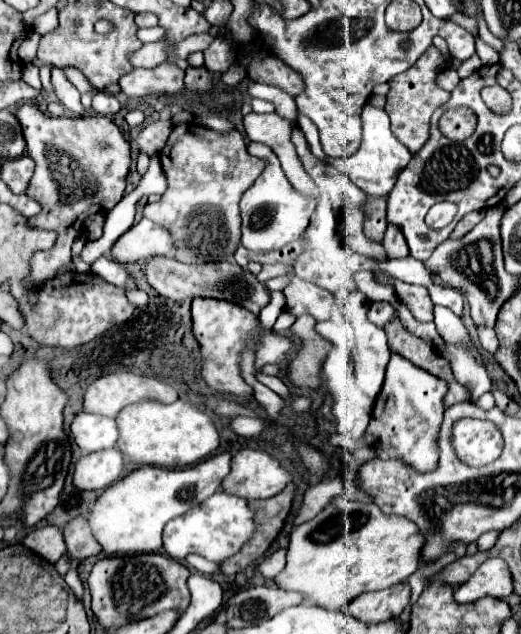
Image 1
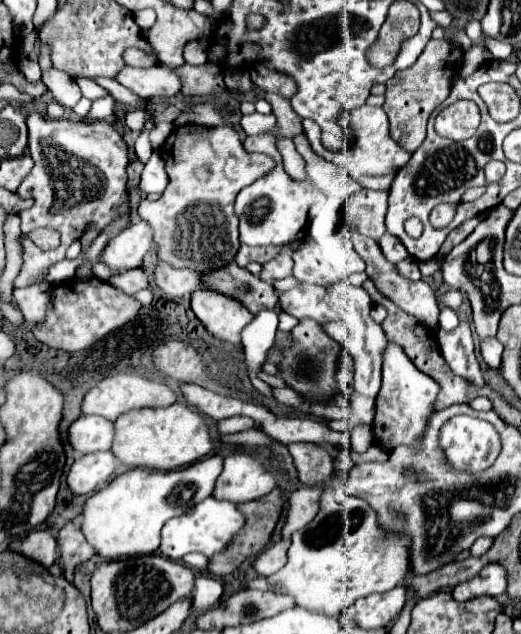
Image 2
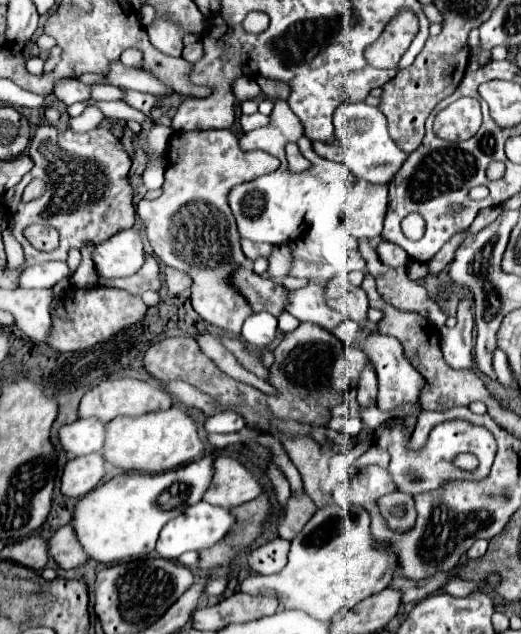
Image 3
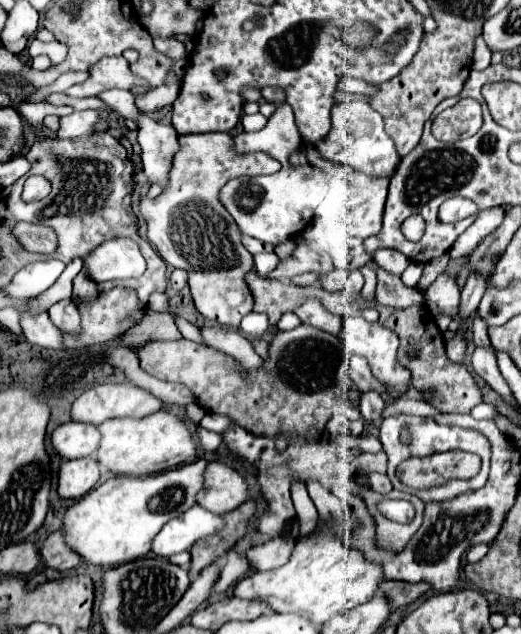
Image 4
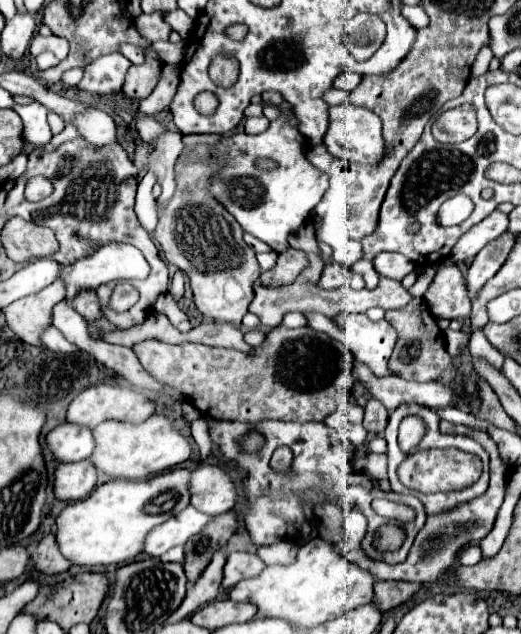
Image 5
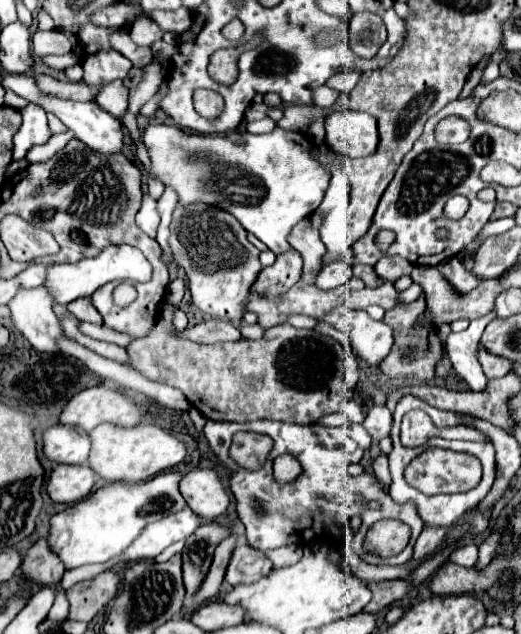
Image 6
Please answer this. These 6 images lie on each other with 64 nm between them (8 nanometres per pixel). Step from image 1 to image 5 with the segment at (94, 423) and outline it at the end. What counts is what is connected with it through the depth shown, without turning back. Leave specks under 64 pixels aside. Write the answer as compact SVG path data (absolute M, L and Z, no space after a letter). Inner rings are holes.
M60 424L48 436L46 444L60 462L86 460L94 452L94 432L80 424Z

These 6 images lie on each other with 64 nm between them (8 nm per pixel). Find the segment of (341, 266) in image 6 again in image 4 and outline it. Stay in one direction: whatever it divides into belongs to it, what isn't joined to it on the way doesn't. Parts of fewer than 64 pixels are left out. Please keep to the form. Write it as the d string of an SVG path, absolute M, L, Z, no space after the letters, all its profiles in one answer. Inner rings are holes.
M336 270L336 272L330 272L328 276L322 276L322 288L326 292L340 292L348 286L348 274L344 270Z

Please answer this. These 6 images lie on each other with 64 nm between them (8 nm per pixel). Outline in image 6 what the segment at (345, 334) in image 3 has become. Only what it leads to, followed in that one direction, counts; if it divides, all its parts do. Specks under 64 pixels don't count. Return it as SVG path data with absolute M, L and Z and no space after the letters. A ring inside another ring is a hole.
M342 306L330 312L324 320L348 334L352 350L370 368L380 368L380 362L384 360L384 356L388 356L394 344L392 328L384 322L372 320L364 310L348 310Z

